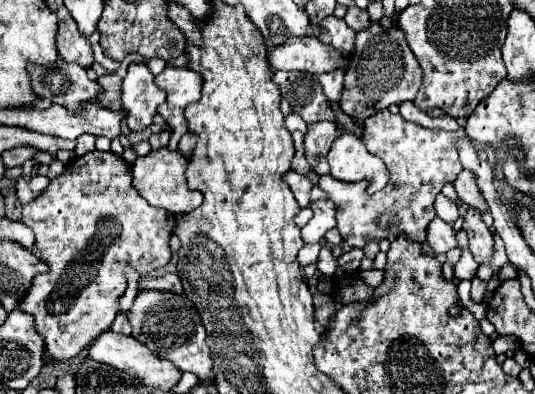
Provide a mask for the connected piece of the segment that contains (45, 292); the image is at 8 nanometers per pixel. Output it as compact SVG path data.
M90 151L72 159L60 177L50 181L50 187L32 203L22 207L22 221L36 233L34 255L48 265L48 271L34 277L30 291L18 305L34 317L38 333L44 337L46 353L56 361L66 361L86 349L102 331L110 329L116 313L118 299L126 291L126 267L134 267L140 275L148 275L154 269L168 265L170 237L176 227L176 217L168 211L150 207L132 187L130 165L110 151Z

